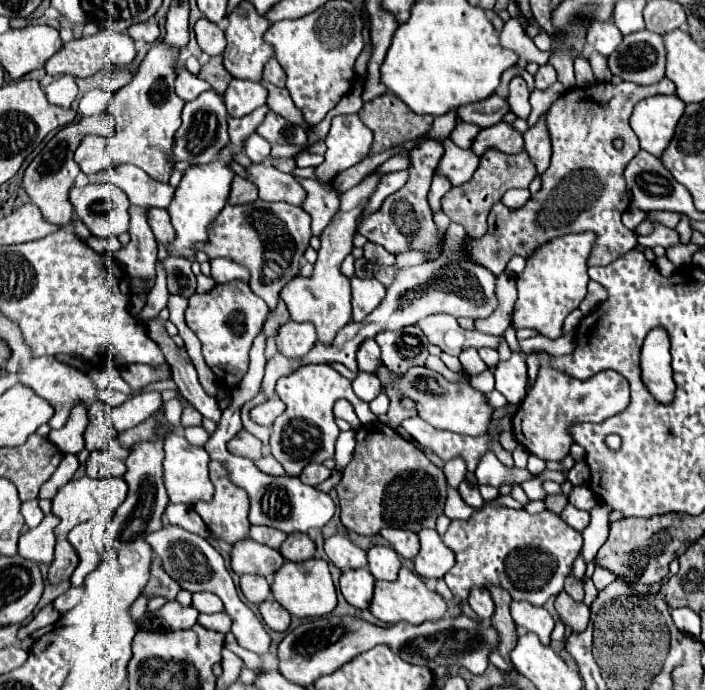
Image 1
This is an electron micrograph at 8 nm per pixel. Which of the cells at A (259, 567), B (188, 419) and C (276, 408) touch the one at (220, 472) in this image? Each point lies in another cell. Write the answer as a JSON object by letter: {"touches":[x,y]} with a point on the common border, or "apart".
{"A":{"touches":[240,539]},"B":"apart","C":"apart"}

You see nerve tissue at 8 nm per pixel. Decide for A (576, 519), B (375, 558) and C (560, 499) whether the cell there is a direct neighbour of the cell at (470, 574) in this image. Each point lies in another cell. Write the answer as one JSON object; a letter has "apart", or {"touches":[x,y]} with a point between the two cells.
{"A":{"touches":[569,525]},"B":"apart","C":{"touches":[552,511]}}

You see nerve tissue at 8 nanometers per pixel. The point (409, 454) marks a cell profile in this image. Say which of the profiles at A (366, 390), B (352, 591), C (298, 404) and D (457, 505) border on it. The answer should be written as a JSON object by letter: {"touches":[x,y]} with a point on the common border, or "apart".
{"A":"apart","B":"apart","C":{"touches":[369,422]},"D":{"touches":[445,498]}}

